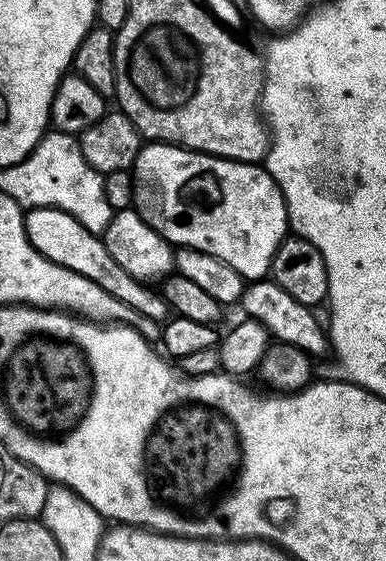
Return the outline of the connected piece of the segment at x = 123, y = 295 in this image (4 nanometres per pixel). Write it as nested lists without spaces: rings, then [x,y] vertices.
[[[33,208],[24,215],[23,225],[27,231],[29,242],[45,258],[97,282],[101,290],[105,290],[113,298],[125,302],[134,312],[140,312],[145,318],[156,322],[163,322],[168,319],[169,305],[154,287],[148,286],[144,281],[135,280],[133,274],[121,270],[117,262],[113,262],[113,254],[105,250],[102,239],[96,233],[85,230],[73,214],[69,214],[60,208]]]

